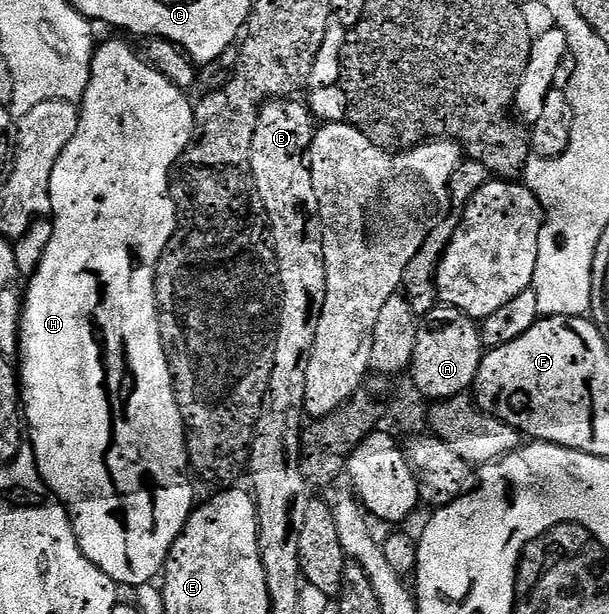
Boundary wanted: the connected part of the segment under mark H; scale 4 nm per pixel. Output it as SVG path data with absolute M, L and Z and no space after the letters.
M108 40L104 45L102 43L95 49L92 58L92 69L90 70L89 86L85 90L82 103L79 105L79 120L77 122L77 132L73 134L69 144L61 152L56 165L53 166L53 172L47 175L49 180L48 192L52 199L52 210L50 215L50 227L52 230L52 237L46 246L46 254L42 254L42 262L38 266L38 270L27 281L28 296L23 297L22 311L20 313L20 347L18 349L18 387L20 389L20 399L22 401L22 416L28 424L32 427L32 441L30 447L32 449L32 456L36 459L36 469L40 472L40 479L44 481L49 492L60 501L68 510L68 521L72 524L72 529L76 535L78 546L82 550L82 554L94 566L98 566L98 570L102 570L102 574L106 574L117 586L124 584L128 588L140 588L143 584L148 584L152 579L159 577L164 571L164 564L168 560L170 550L174 546L174 542L180 537L180 532L184 529L184 524L188 521L189 516L194 511L194 503L192 499L195 498L196 492L192 489L193 477L190 475L190 465L188 463L188 446L186 443L186 429L184 426L184 419L178 410L178 402L176 401L176 391L172 385L171 379L164 378L164 380L143 380L143 376L152 376L159 368L162 368L161 361L164 360L164 343L160 337L160 315L156 312L156 267L162 258L162 254L166 250L166 246L172 240L172 235L176 232L176 225L178 223L176 218L176 203L172 201L170 195L170 175L172 169L175 167L177 160L181 154L188 148L189 141L192 140L194 135L194 104L190 99L187 100L185 93L181 89L176 88L171 82L166 79L160 69L153 66L143 55L138 54L128 44L123 44L120 40Z

